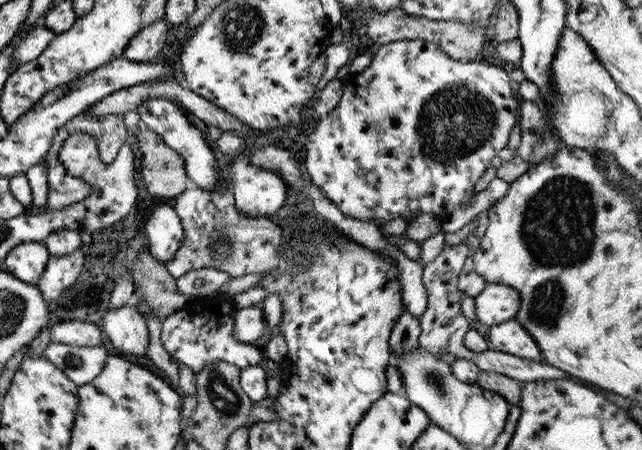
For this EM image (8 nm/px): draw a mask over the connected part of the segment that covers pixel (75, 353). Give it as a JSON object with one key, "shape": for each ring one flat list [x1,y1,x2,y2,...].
{"shape":[[52,342,45,347,43,354,66,374,76,387,89,384,97,378,109,357,108,350,102,343,94,347,83,347]]}

